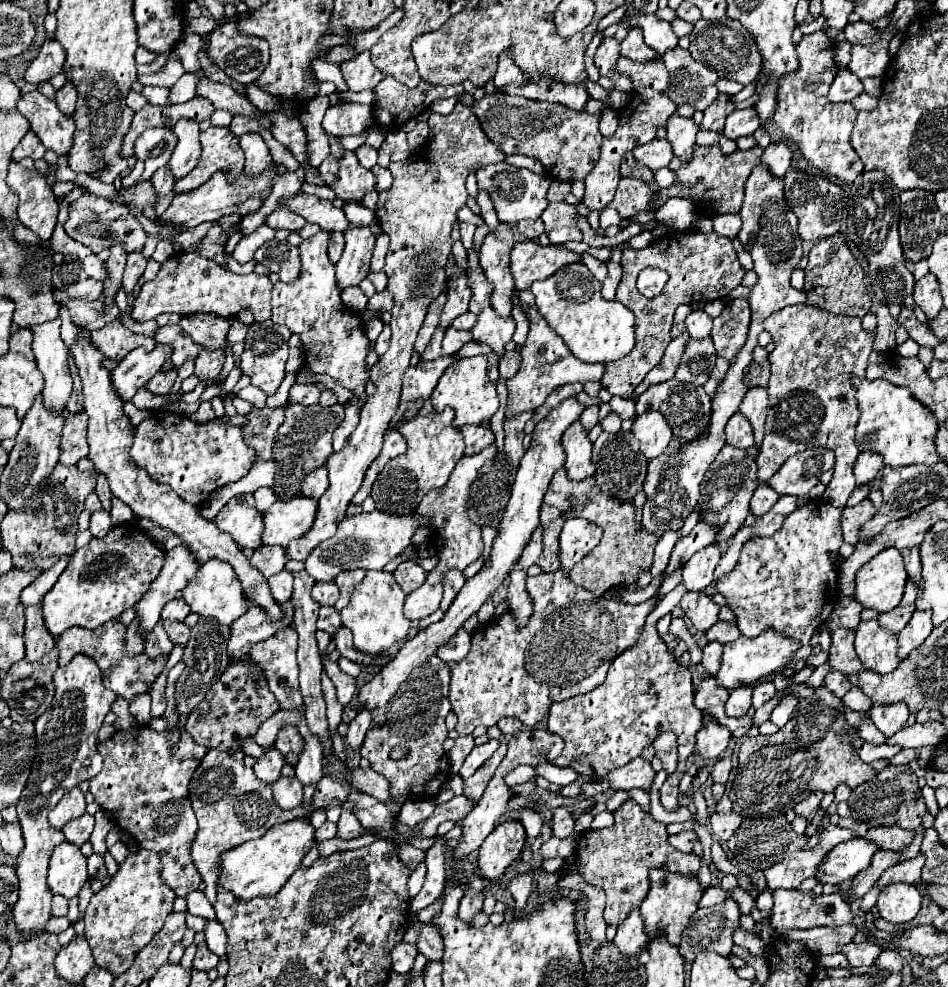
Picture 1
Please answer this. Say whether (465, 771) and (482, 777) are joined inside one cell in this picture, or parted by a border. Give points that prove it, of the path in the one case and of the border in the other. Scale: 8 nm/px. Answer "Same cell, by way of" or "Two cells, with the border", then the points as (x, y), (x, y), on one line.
Two cells, with the border (465, 781), (470, 776), (473, 776), (476, 770), (481, 768), (494, 755), (494, 752), (496, 752), (501, 744)

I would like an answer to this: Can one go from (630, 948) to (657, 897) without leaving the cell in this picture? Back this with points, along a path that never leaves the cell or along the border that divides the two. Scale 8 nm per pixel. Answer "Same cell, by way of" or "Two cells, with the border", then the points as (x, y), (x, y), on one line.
Two cells, with the border (639, 907), (639, 913), (642, 915), (645, 924), (645, 931), (647, 932), (648, 936)

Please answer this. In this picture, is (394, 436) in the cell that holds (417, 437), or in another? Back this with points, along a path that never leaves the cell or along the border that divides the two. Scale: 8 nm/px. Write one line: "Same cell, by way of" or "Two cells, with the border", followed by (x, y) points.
Two cells, with the border (380, 473), (390, 460), (401, 456), (407, 450), (407, 441), (404, 440), (404, 437), (398, 430)

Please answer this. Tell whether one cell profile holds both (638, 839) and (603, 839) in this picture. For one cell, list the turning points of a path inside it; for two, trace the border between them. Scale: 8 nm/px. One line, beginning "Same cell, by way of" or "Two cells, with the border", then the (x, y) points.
Same cell, by way of (618, 850)

